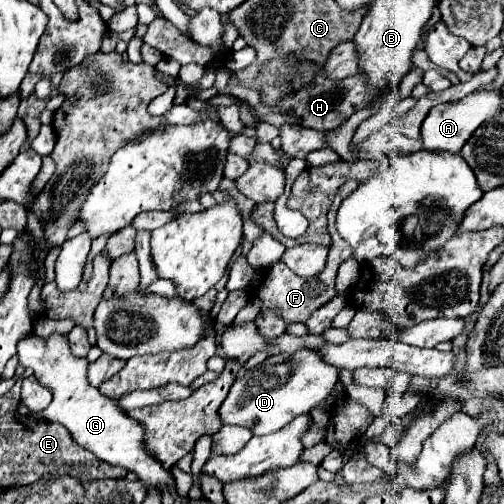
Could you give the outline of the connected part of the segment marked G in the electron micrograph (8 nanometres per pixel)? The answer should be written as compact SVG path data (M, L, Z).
M31 332L19 340L17 356L19 356L19 364L23 364L25 368L31 368L37 382L53 392L53 402L45 408L45 412L41 412L45 420L63 424L71 432L73 440L77 440L77 444L91 450L99 460L113 466L127 468L129 472L137 474L147 488L161 486L163 490L165 484L169 484L171 480L169 472L163 470L163 466L159 466L159 462L141 446L143 426L133 422L117 406L115 400L109 400L97 388L89 386L87 360L71 354L67 336L55 332L49 338L41 338L35 332Z

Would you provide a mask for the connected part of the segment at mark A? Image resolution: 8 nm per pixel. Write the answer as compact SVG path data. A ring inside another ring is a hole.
M497 90L493 92L473 92L467 98L459 100L459 102L447 102L447 104L439 104L435 106L429 116L425 118L423 126L421 126L421 140L423 140L423 148L431 150L431 152L449 152L449 154L459 154L463 144L469 140L469 136L481 126L481 122L493 118L499 110L499 98L497 98Z

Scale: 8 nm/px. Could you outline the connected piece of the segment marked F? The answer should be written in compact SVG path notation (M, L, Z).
M349 180L347 184L343 184L327 212L327 220L329 220L329 234L331 234L331 246L329 246L329 256L327 256L327 262L325 262L325 268L317 274L317 276L311 276L311 278L301 278L297 276L295 272L291 272L283 262L277 262L271 266L271 270L265 270L263 272L263 278L255 292L255 296L259 296L263 300L263 310L269 310L269 308L275 308L285 324L293 324L293 322L305 322L319 306L323 306L325 302L329 302L333 296L335 296L335 274L337 274L337 268L341 262L345 262L347 258L351 258L351 246L337 234L335 230L335 214L337 214L337 208L341 206L341 202L359 186L359 182L355 180Z

